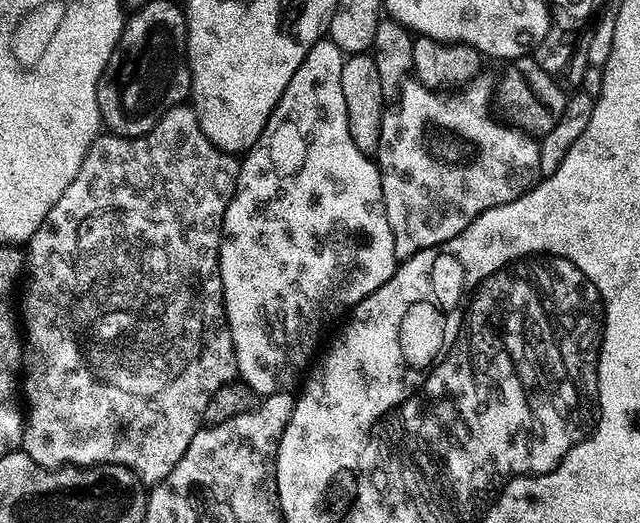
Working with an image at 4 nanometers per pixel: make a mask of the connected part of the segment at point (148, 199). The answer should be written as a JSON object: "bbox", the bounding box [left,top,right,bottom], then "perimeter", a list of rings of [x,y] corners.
{"bbox":[21,103,240,486],"perimeter":[[[186,103],[178,104],[173,110],[169,110],[160,118],[157,126],[153,126],[153,130],[149,130],[145,134],[140,136],[100,134],[91,143],[91,149],[85,154],[85,162],[81,162],[81,170],[77,170],[77,178],[73,178],[73,182],[69,182],[69,186],[65,186],[61,198],[57,198],[57,206],[53,206],[53,210],[49,210],[45,222],[41,222],[41,226],[31,235],[25,248],[25,284],[27,280],[27,289],[23,292],[23,308],[21,304],[21,328],[25,333],[25,371],[21,376],[21,396],[25,401],[25,423],[21,448],[22,451],[29,454],[29,458],[33,458],[33,462],[46,468],[62,468],[64,466],[92,468],[95,464],[116,464],[121,468],[128,468],[144,486],[154,486],[161,483],[165,474],[169,474],[169,470],[173,470],[173,466],[177,466],[177,462],[181,462],[181,454],[185,454],[189,442],[193,442],[193,434],[197,434],[203,424],[205,406],[209,406],[209,398],[213,398],[213,394],[217,394],[217,390],[221,390],[221,386],[232,383],[239,376],[233,338],[227,325],[227,311],[223,301],[223,283],[219,269],[219,247],[223,241],[223,219],[225,218],[225,210],[235,193],[239,165],[240,161],[232,153],[223,152],[216,144],[209,142],[209,138],[205,138],[205,130],[201,130],[194,107],[188,106]]]}

